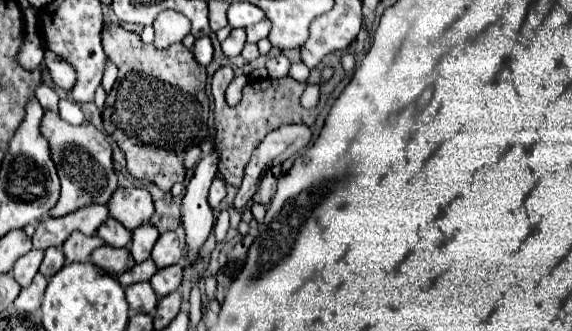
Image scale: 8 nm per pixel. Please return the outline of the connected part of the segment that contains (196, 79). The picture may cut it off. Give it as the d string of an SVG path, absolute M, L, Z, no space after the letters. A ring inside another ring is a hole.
M116 23L104 25L102 47L108 59L114 61L118 67L118 79L104 105L104 129L126 155L128 173L136 179L148 179L168 193L176 181L182 181L186 177L186 151L192 145L200 145L208 135L208 97L204 91L206 69L196 63L192 51L186 49L182 43L174 43L168 49L156 49L154 45L142 43L140 35L130 33Z

